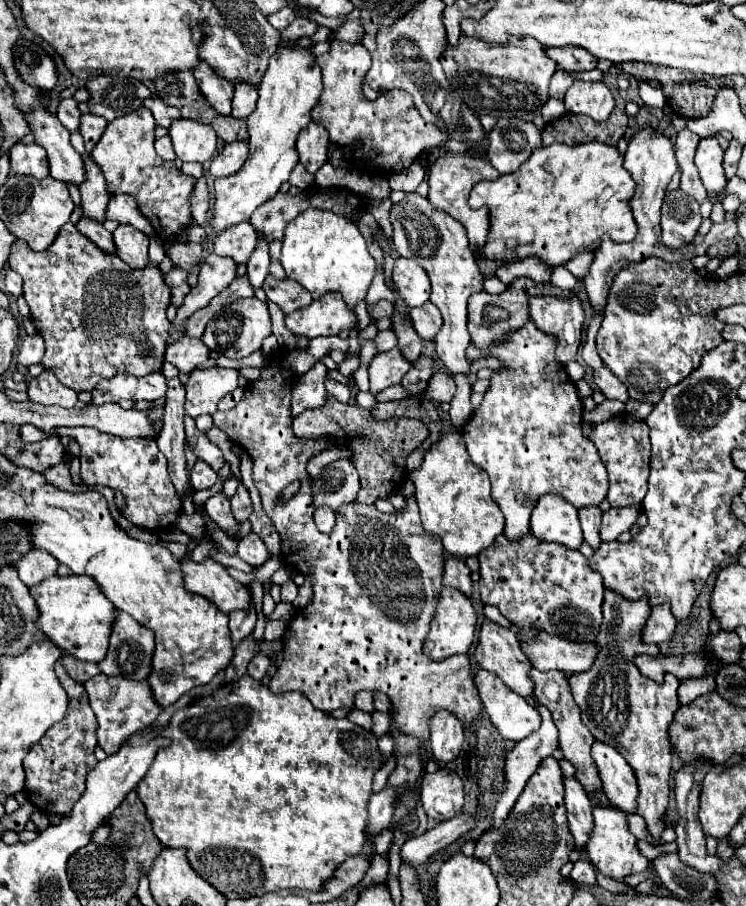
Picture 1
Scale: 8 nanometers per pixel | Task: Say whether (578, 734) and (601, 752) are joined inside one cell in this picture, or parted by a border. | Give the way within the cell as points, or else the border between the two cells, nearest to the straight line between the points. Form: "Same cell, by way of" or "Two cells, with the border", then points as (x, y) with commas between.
Two cells, with the border (595, 740), (594, 743), (592, 743), (591, 756), (595, 768), (598, 770), (598, 777), (602, 782), (603, 790)

